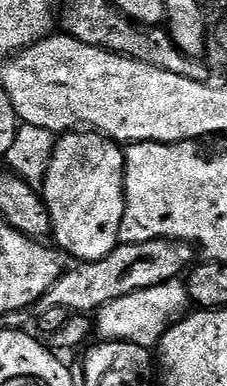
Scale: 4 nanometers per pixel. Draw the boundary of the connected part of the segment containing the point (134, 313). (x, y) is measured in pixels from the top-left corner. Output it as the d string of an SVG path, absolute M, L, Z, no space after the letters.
M182 280L157 283L157 287L145 287L141 291L121 295L121 299L113 299L113 303L102 305L94 318L93 329L104 341L128 341L130 345L151 349L158 346L176 321L182 321L187 316L191 304L191 296L187 294L187 286Z

